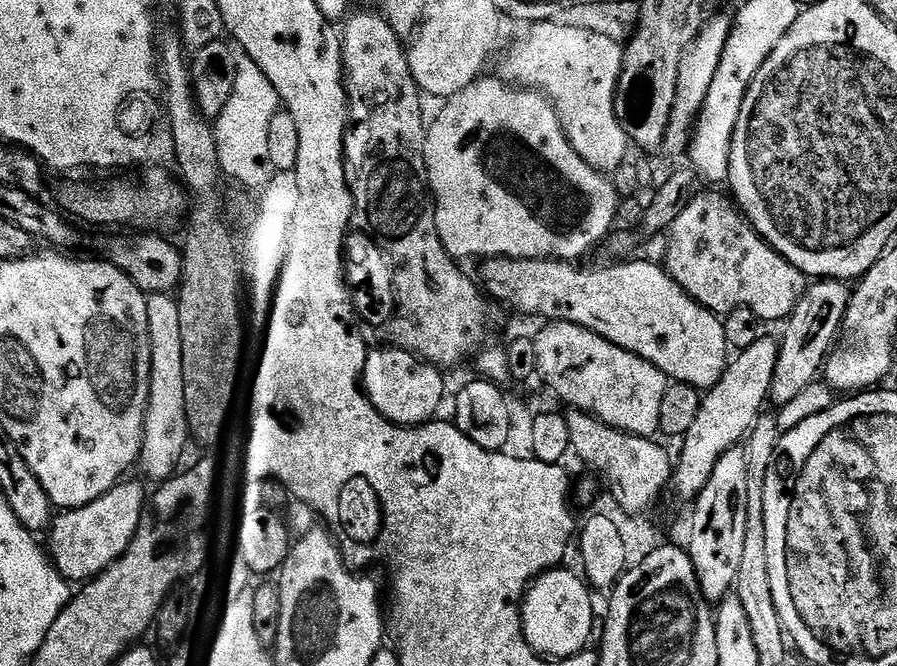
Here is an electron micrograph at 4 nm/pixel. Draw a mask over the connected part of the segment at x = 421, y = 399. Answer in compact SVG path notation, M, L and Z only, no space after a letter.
M396 346L389 349L389 352L373 351L368 357L364 380L372 404L393 424L427 426L433 423L444 404L445 373L437 365L427 363L411 352Z

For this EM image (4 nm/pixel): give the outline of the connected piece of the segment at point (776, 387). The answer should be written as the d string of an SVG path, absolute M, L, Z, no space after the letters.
M831 278L813 283L805 293L799 309L789 319L784 350L779 359L772 385L771 401L778 406L790 404L815 383L831 353L845 314L851 304L851 289L843 282Z

